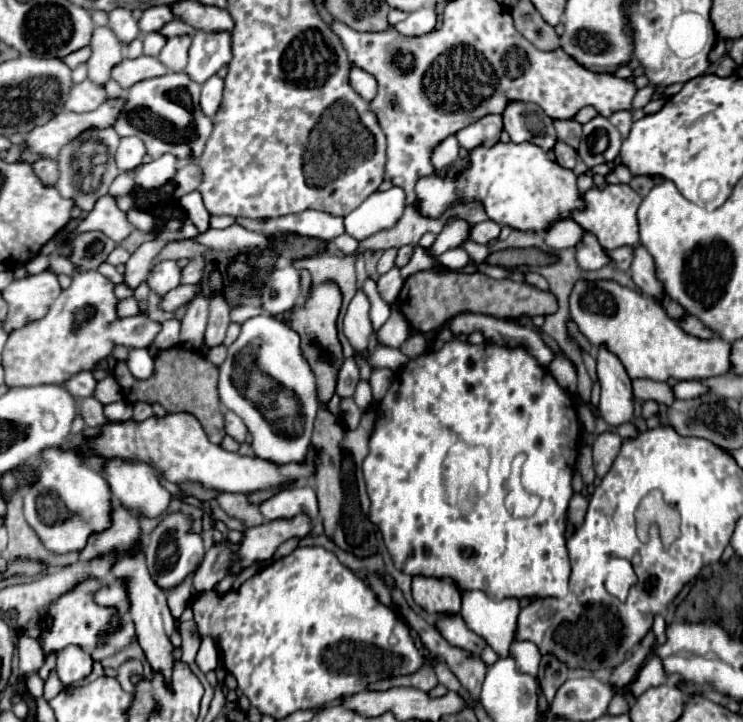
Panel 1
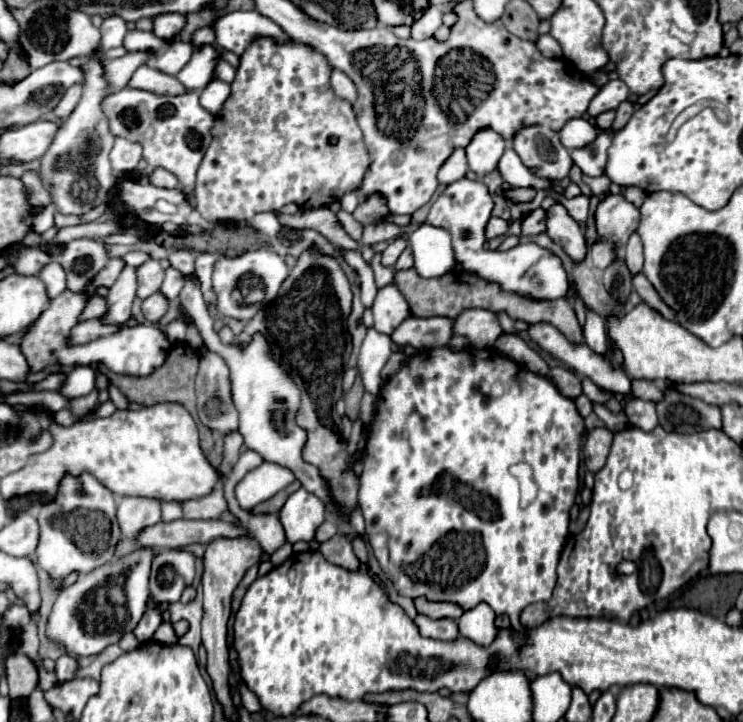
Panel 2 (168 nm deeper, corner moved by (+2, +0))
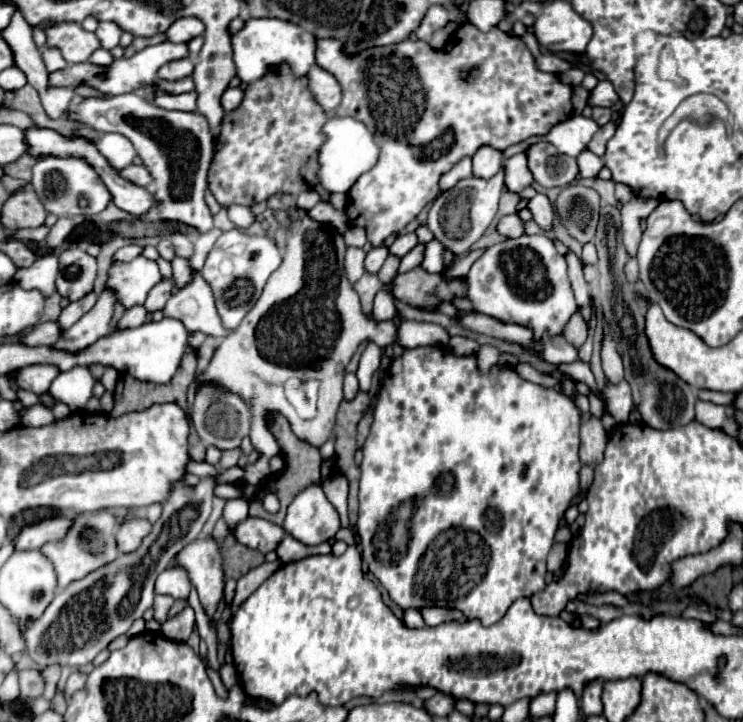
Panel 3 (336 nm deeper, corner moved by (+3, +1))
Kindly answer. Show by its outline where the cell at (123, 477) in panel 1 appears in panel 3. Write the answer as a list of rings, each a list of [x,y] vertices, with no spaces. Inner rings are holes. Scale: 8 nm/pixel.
[[[128,511],[128,525],[122,525],[118,529],[118,535],[116,535],[116,545],[118,545],[118,551],[120,553],[132,553],[140,547],[142,539],[152,531],[152,523],[142,519],[142,517],[136,517],[132,511]]]

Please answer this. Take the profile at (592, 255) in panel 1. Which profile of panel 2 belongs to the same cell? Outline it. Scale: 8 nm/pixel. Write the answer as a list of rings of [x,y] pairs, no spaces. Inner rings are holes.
[[[561,204],[549,208],[549,226],[547,234],[569,254],[575,264],[581,264],[589,252],[589,244],[585,240],[585,232],[581,226],[567,214]]]

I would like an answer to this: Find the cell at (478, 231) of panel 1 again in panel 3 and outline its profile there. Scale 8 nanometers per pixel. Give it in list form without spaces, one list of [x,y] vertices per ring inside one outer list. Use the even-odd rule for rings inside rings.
[[[512,213],[512,215],[506,215],[500,219],[498,223],[498,233],[508,237],[508,239],[516,239],[516,237],[522,237],[524,235],[524,221],[518,217],[518,213]]]

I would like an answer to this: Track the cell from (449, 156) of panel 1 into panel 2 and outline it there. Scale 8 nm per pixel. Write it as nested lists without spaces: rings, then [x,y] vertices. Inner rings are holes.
[[[455,148],[453,154],[443,162],[443,166],[439,168],[437,180],[441,184],[451,184],[455,180],[461,180],[467,172],[467,160],[465,160],[465,150],[463,148]]]

